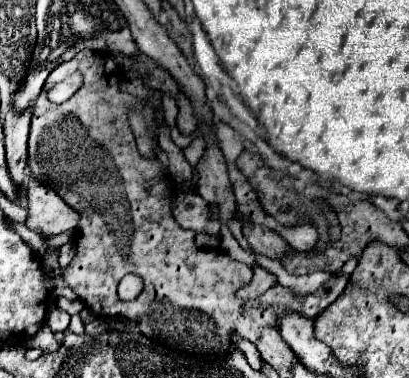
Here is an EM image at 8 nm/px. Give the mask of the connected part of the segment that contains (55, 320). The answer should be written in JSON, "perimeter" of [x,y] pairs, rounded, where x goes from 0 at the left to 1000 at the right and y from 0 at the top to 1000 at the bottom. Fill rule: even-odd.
{"perimeter":[[[122,817],[122,828],[117,828],[117,839],[112,839],[112,860],[137,881],[137,876],[161,876],[161,865],[166,865],[166,854],[171,854],[171,833],[166,828],[156,828],[156,823],[147,823],[147,817]]]}

